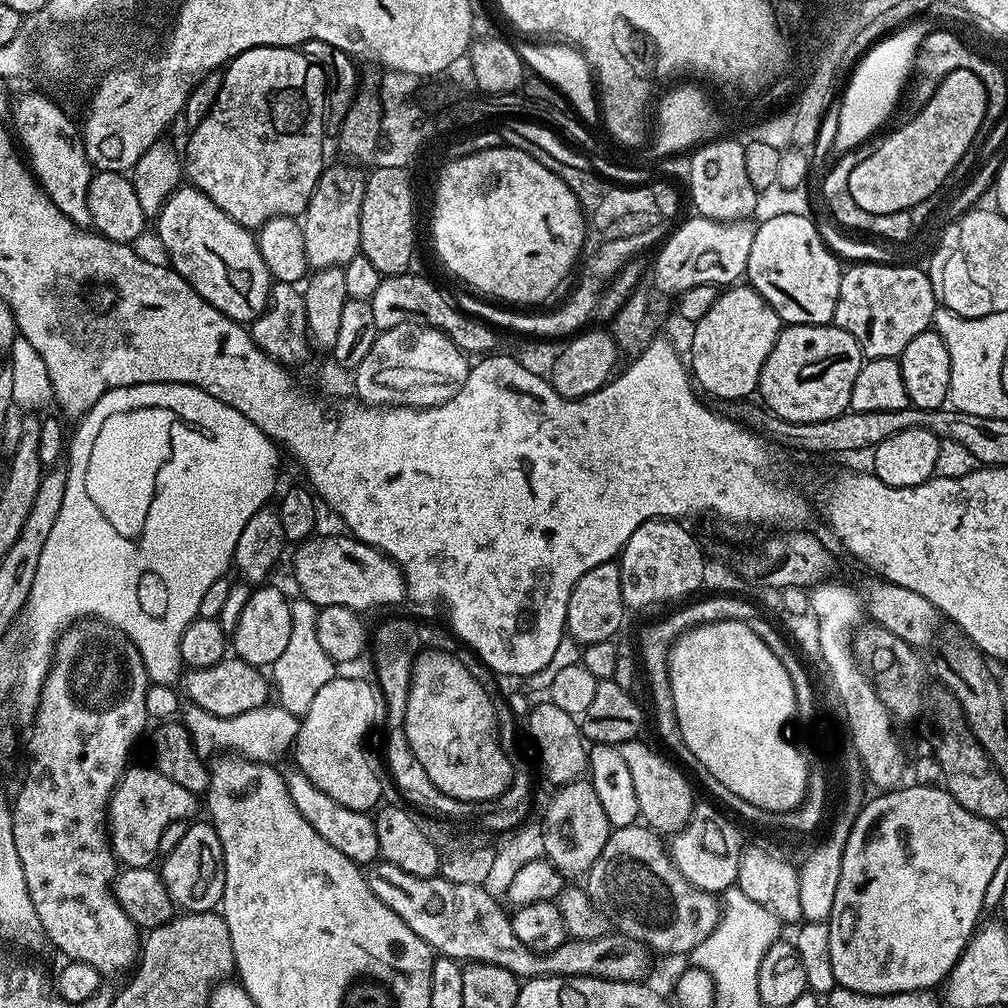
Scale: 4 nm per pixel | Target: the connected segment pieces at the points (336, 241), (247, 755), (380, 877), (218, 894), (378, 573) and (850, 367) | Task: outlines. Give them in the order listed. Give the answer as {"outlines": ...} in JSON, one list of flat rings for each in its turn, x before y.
{"outlines":[[[336,164,325,167,320,173,314,194,310,198,307,210,302,213,302,227,304,230,304,246,309,269,334,268,350,262,360,252,360,214,362,212,362,198,364,197,365,177,360,176,359,167,343,168]],[[276,702,229,717,215,716,197,704,189,703,183,709,182,723,192,735,200,756,212,758,217,754,235,754,253,762,277,762,287,752,289,755,300,729,300,717,290,714,290,710,281,708]],[[387,862,373,863,367,869,366,875,370,890,374,890,374,894,378,898,382,898,382,902,386,902,386,906,390,906,390,910,394,910,394,914,398,914,398,918,402,918,402,922,406,922,406,926,410,926,410,930,414,930,414,934,418,934,418,938,422,938,422,942,429,944,433,953,448,956,452,960,502,966,502,970,510,970,517,978,531,978,534,976,601,976,604,980,630,980,636,982,643,977,640,975,648,968,649,949,641,944,640,941,631,939,623,934,599,936,597,940,574,940,569,938,565,940,562,946,558,946,549,952,537,954,534,950,522,946,522,942,518,942,518,934,514,934,514,926,509,913,507,911,504,913,500,909,501,901,488,894,482,886,461,886,459,882,450,882,445,876,439,874,435,876,406,874,406,870,398,870,398,866]],[[211,822,196,823,189,823,186,834,182,834,174,850,163,853,158,871,177,909,184,912,211,912,224,899,226,866,222,858,222,842]],[[317,535,297,547,300,549,292,556,292,576,300,587,299,595,315,604,317,609,346,606,361,614,367,613,367,608,388,608,391,604,405,603,404,575,398,565,355,536,343,535]],[[835,323,789,324,781,327,780,337,774,342,774,350,770,350,770,358,766,358,762,366,759,399,765,408,790,422,822,422,826,418,838,418,838,414,849,411,854,378,858,378,858,370,865,359,858,342,854,342,846,330,837,328]]]}

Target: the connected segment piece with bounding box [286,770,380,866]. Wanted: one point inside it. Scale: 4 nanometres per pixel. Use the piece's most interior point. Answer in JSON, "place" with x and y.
{"place":[353,832]}

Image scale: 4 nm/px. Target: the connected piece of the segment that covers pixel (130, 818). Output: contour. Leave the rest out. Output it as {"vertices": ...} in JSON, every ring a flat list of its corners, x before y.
{"vertices":[[154,766,124,769,124,776,114,790,108,803,108,822,106,831,112,842,112,852,124,868,147,868,158,860,158,849,162,830,170,822,191,821,196,812,197,793,178,786,178,782,166,778]]}

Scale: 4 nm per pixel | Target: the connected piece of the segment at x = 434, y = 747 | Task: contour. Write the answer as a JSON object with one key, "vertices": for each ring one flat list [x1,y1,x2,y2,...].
{"vertices":[[421,651,412,664,402,735,434,786,461,802,498,799,512,783,513,761,496,741,496,708,487,690,448,652]]}

